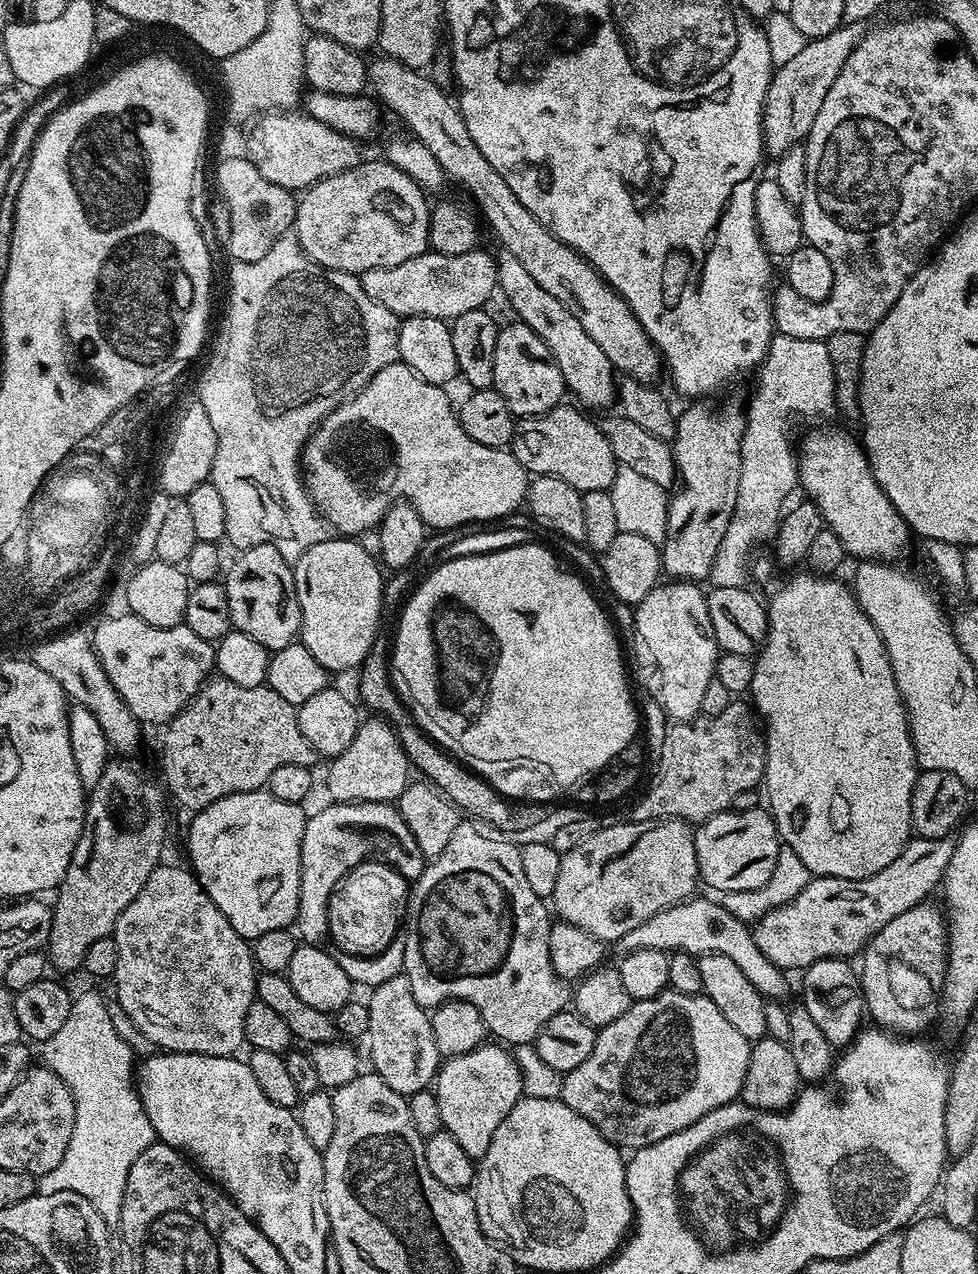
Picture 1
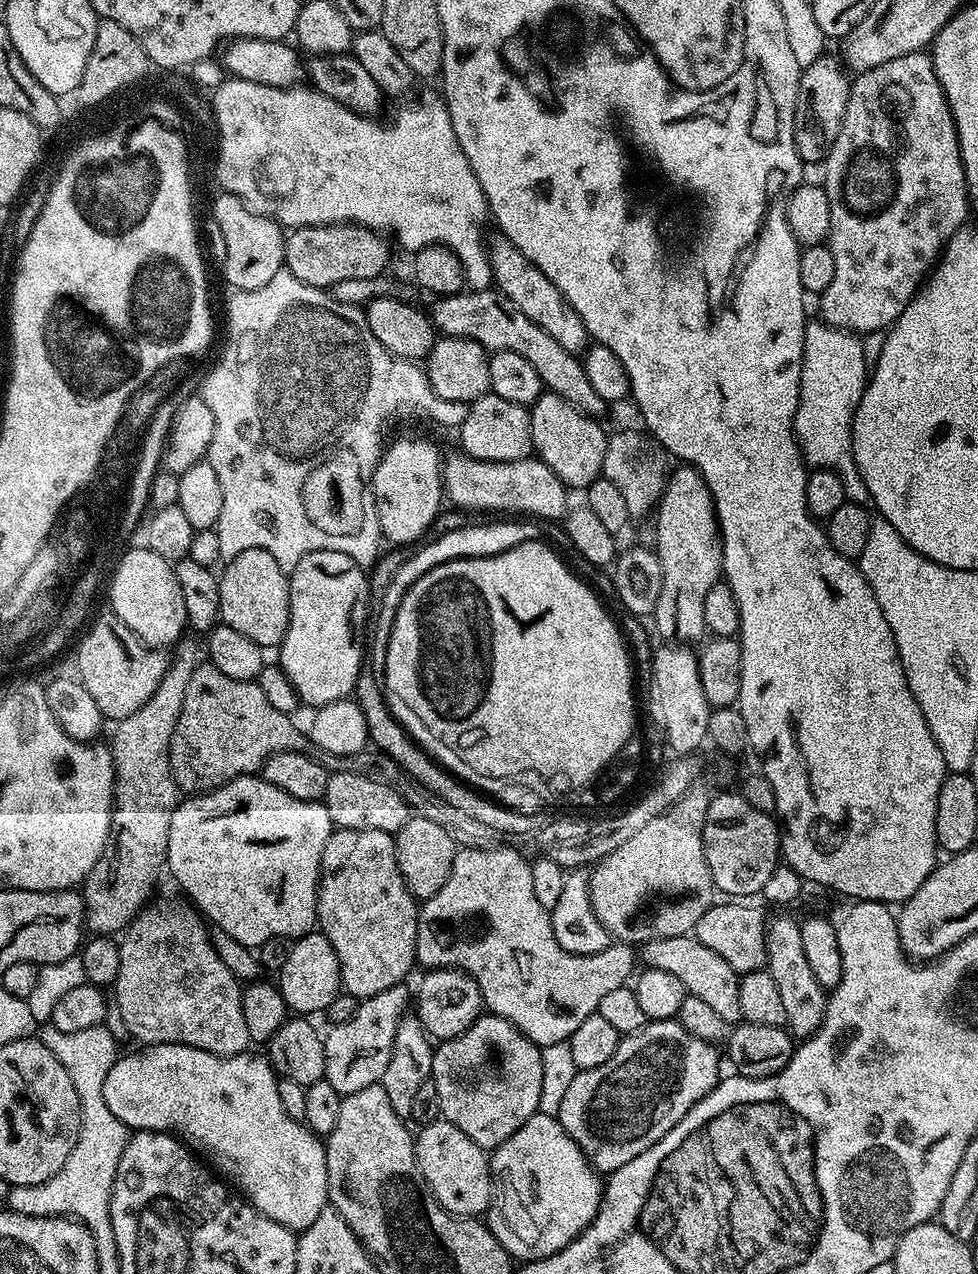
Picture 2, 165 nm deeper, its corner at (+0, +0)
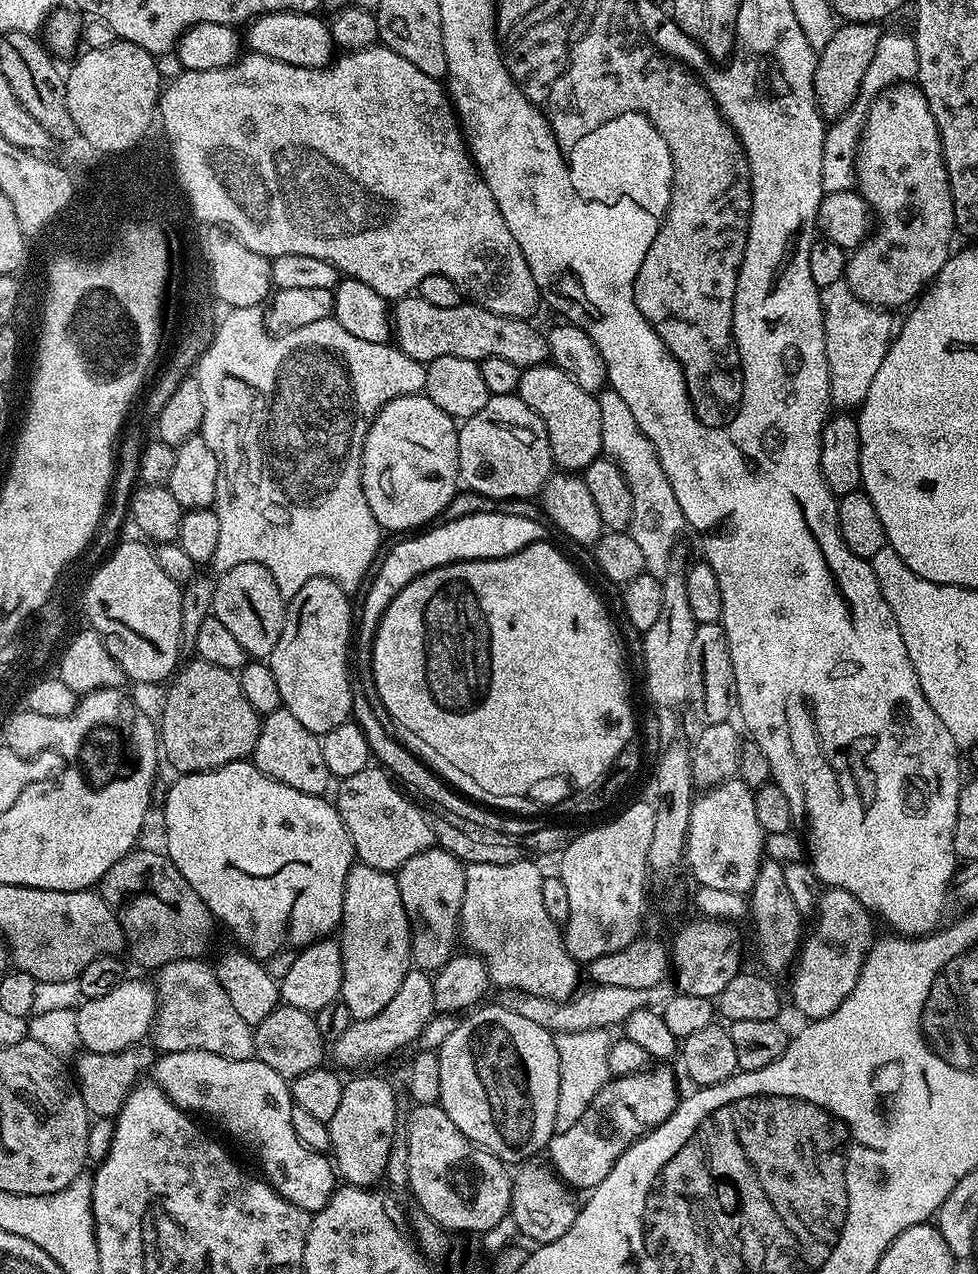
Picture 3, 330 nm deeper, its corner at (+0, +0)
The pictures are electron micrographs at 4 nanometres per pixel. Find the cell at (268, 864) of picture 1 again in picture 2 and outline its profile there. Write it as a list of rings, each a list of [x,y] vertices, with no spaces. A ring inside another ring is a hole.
[[[256,774],[238,776],[228,784],[215,788],[213,792],[192,794],[177,803],[174,814],[170,818],[170,842],[168,843],[168,863],[166,868],[169,873],[172,871],[172,876],[180,883],[181,890],[189,896],[185,897],[209,921],[212,919],[212,924],[215,927],[221,928],[226,934],[230,934],[230,937],[240,942],[242,946],[256,950],[259,949],[262,942],[266,942],[266,938],[274,938],[275,936],[299,938],[317,927],[316,899],[320,893],[322,850],[326,850],[326,842],[332,837],[333,831],[334,825],[328,813],[328,807],[322,802],[294,798],[290,794],[278,790],[278,786],[270,786],[270,782],[266,782]]]

